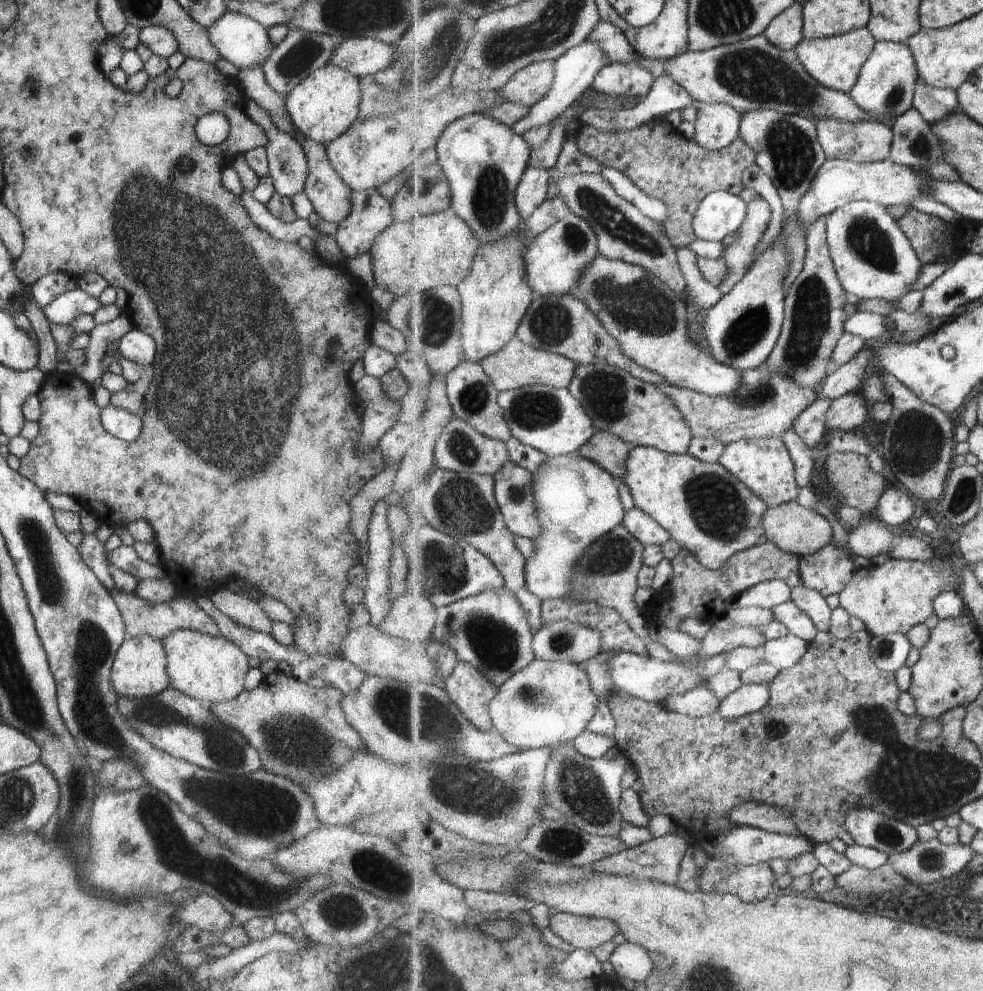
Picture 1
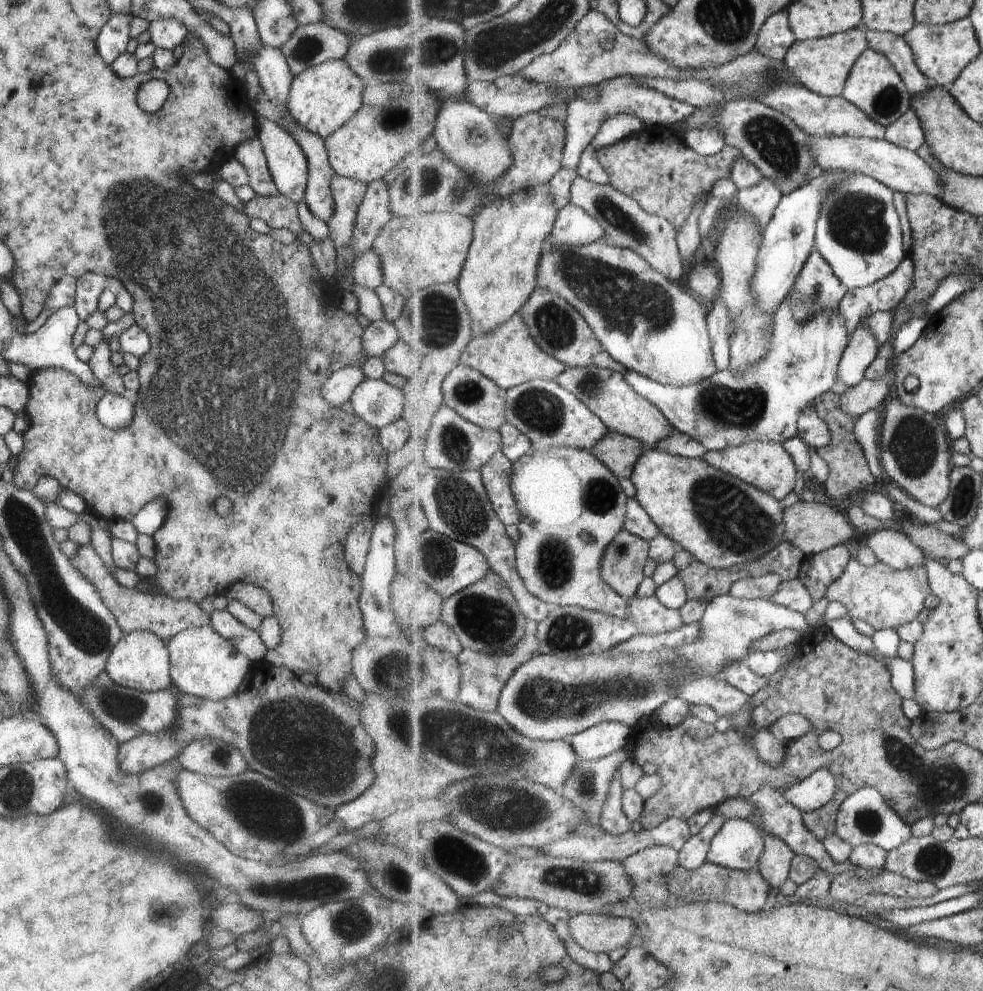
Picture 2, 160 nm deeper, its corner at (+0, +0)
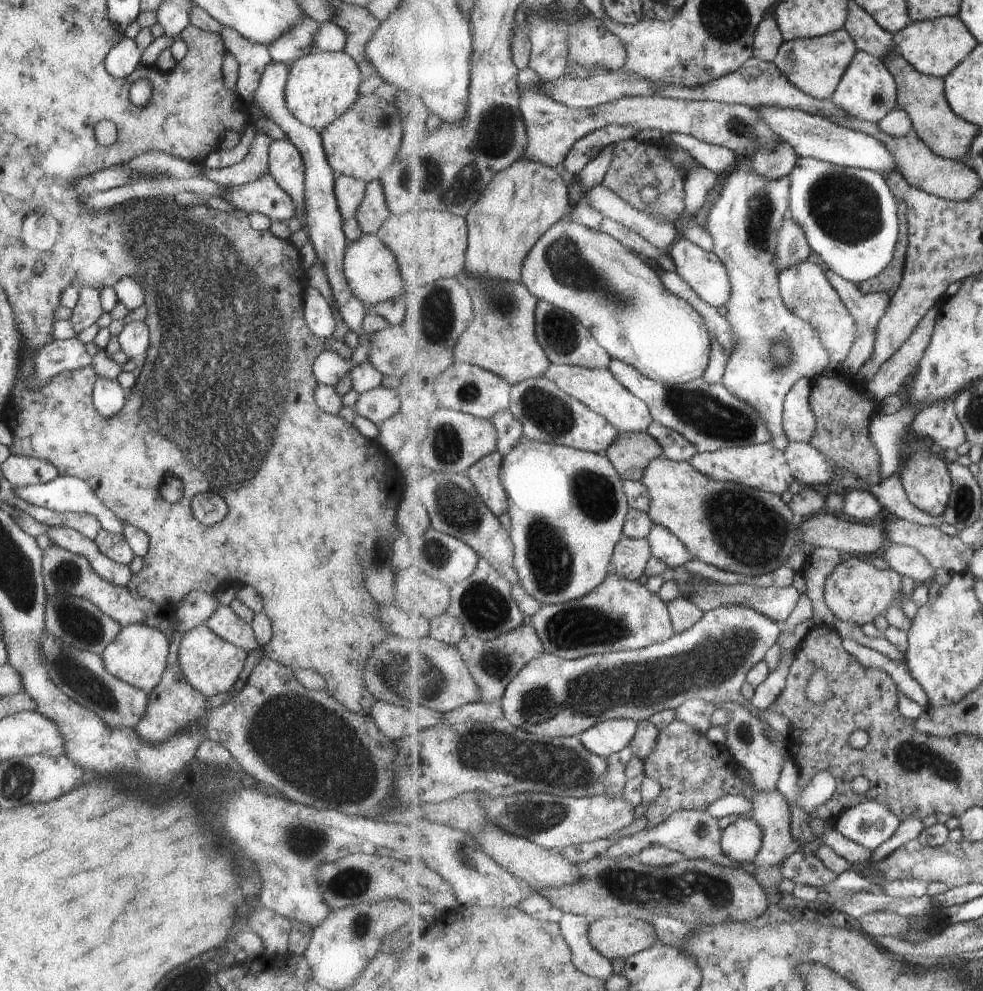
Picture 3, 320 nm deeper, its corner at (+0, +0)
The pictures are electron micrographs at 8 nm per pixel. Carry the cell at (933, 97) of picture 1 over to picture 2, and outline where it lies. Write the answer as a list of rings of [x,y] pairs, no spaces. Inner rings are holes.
[[[865,24],[859,25],[857,29],[861,29],[867,35],[869,49],[883,53],[893,63],[912,95],[921,94],[937,85],[935,80],[926,77],[919,70],[911,47],[902,36],[892,32],[876,31]]]

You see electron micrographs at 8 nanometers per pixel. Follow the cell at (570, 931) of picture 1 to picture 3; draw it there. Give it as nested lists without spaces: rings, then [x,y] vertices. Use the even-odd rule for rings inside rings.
[[[632,917],[595,919],[590,922],[587,934],[591,946],[609,959],[626,960],[660,940],[652,923]]]

